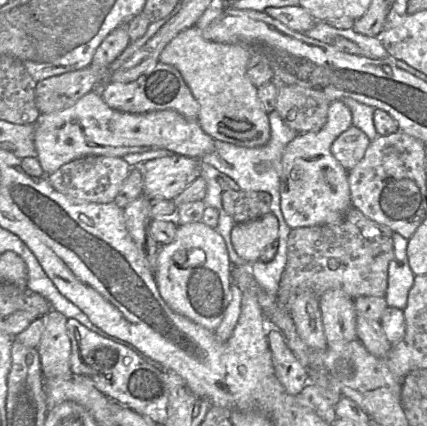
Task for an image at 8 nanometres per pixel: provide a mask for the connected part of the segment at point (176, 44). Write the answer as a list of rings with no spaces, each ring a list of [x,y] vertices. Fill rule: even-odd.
[[[193,25],[178,33],[161,51],[159,61],[179,70],[199,103],[198,122],[215,140],[239,147],[254,148],[270,139],[268,114],[258,98],[257,89],[247,76],[251,54],[236,45],[206,40]]]

